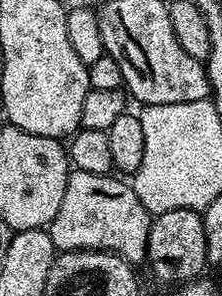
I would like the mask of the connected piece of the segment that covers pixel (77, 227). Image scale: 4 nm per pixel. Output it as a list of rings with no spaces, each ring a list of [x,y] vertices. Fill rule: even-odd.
[[[70,171],[67,190],[59,205],[59,214],[47,229],[54,249],[62,252],[116,252],[128,264],[144,265],[151,214],[139,202],[132,183],[125,184],[116,175]]]

